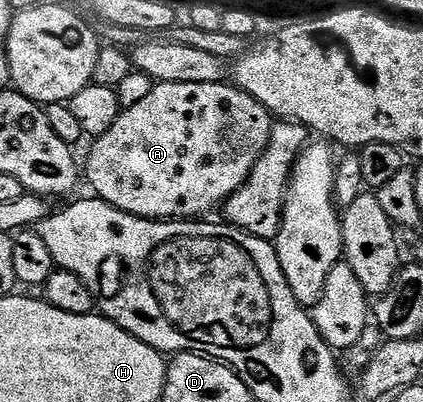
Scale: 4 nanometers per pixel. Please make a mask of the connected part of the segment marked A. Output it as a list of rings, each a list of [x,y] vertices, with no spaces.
[[[228,82],[220,83],[204,83],[203,85],[183,85],[182,83],[154,83],[151,93],[147,93],[144,101],[138,101],[136,105],[124,108],[121,115],[115,121],[115,125],[111,125],[111,129],[107,129],[105,135],[96,136],[92,140],[93,148],[89,151],[89,160],[84,160],[83,175],[93,186],[92,194],[98,199],[107,201],[115,209],[126,211],[129,215],[139,215],[146,219],[159,219],[162,221],[193,221],[198,217],[205,217],[208,211],[220,208],[245,184],[247,177],[251,177],[251,171],[255,169],[255,165],[259,161],[259,157],[263,157],[263,153],[269,144],[269,138],[273,132],[275,119],[270,111],[263,105],[259,105],[259,101],[255,101],[255,97],[251,97],[246,91],[240,91],[235,85]]]

